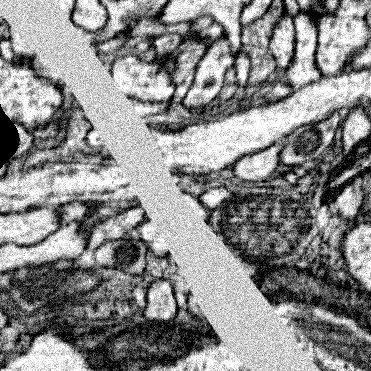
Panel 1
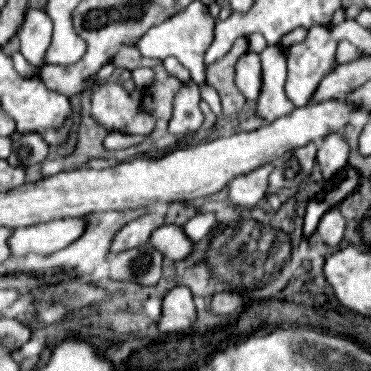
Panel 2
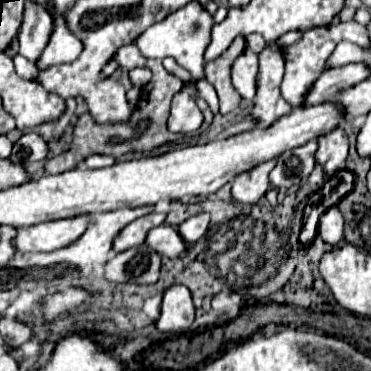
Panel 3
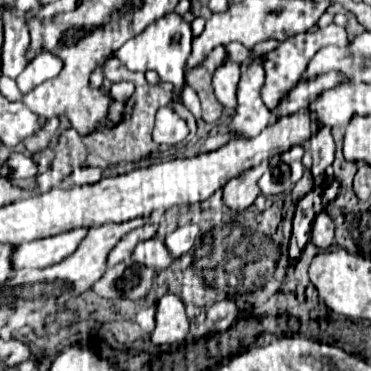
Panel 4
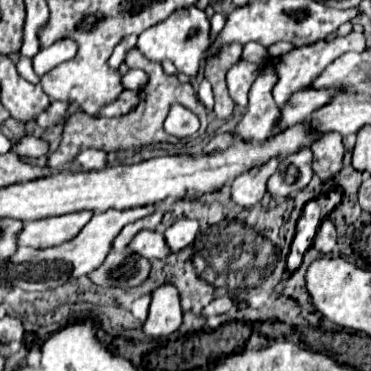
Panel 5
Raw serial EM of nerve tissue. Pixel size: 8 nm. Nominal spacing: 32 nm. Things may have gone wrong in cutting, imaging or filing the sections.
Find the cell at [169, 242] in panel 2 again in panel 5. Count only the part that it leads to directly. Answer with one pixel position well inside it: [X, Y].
[153, 245]

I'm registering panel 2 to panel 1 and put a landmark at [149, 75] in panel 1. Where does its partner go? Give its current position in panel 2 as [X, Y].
[132, 107]

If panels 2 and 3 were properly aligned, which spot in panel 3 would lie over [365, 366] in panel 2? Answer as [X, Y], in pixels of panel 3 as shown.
[365, 366]

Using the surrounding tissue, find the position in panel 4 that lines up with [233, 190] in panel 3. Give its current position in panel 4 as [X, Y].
[223, 200]

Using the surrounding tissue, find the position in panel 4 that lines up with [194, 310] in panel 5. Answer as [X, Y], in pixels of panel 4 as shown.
[198, 315]

